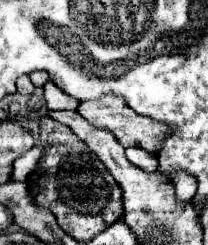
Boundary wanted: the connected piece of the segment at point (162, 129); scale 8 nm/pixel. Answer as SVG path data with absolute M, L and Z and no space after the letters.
M102 95L94 101L82 101L78 105L78 113L84 119L88 119L90 123L94 123L96 127L104 127L104 129L112 131L116 135L116 141L122 147L140 147L154 157L158 155L162 141L172 133L172 129L166 123L160 123L156 119L150 119L150 117L144 117L144 115L138 115L136 111L132 111L128 107L128 103L124 101L124 97L120 97L120 95Z

